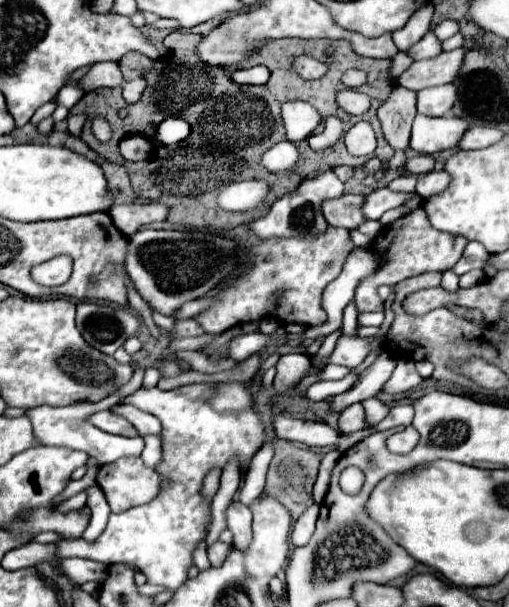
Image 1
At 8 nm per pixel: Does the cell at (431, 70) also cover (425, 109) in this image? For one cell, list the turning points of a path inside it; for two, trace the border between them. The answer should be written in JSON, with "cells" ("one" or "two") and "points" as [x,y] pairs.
{"cells":"two","points":[[417,92],[421,91],[422,89],[427,89],[430,87],[445,85],[454,82]]}

